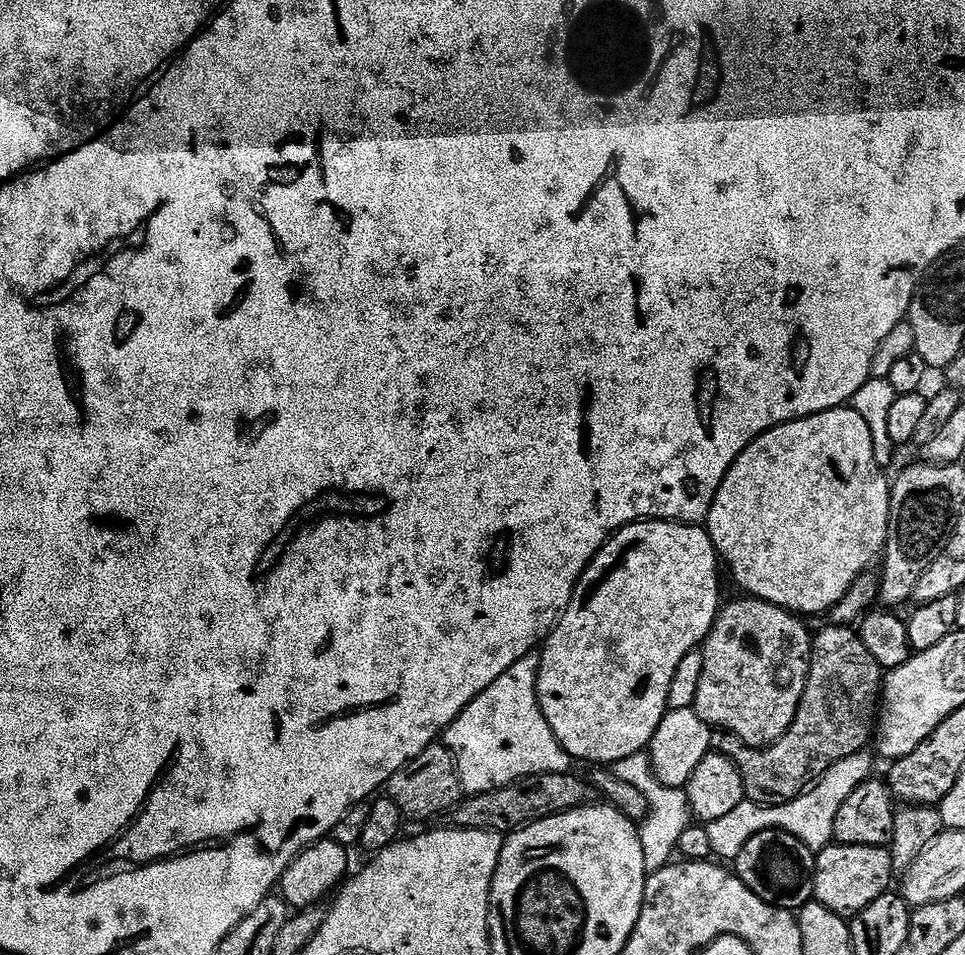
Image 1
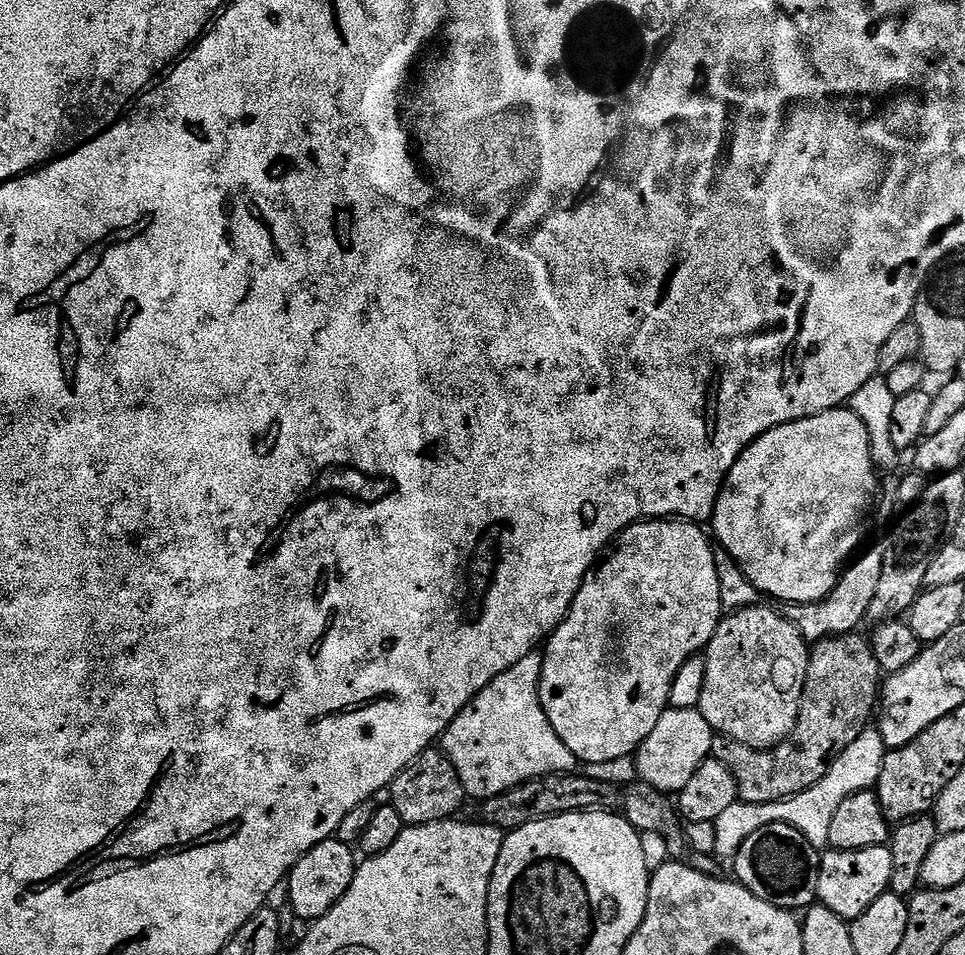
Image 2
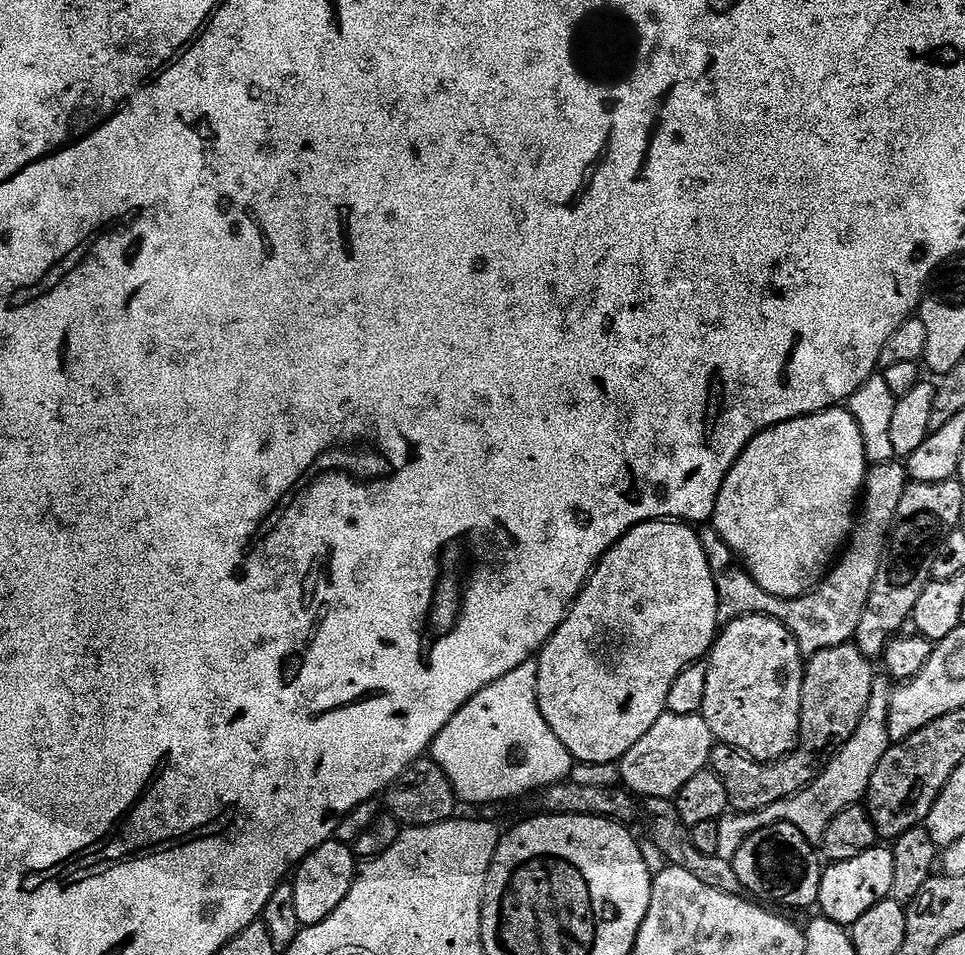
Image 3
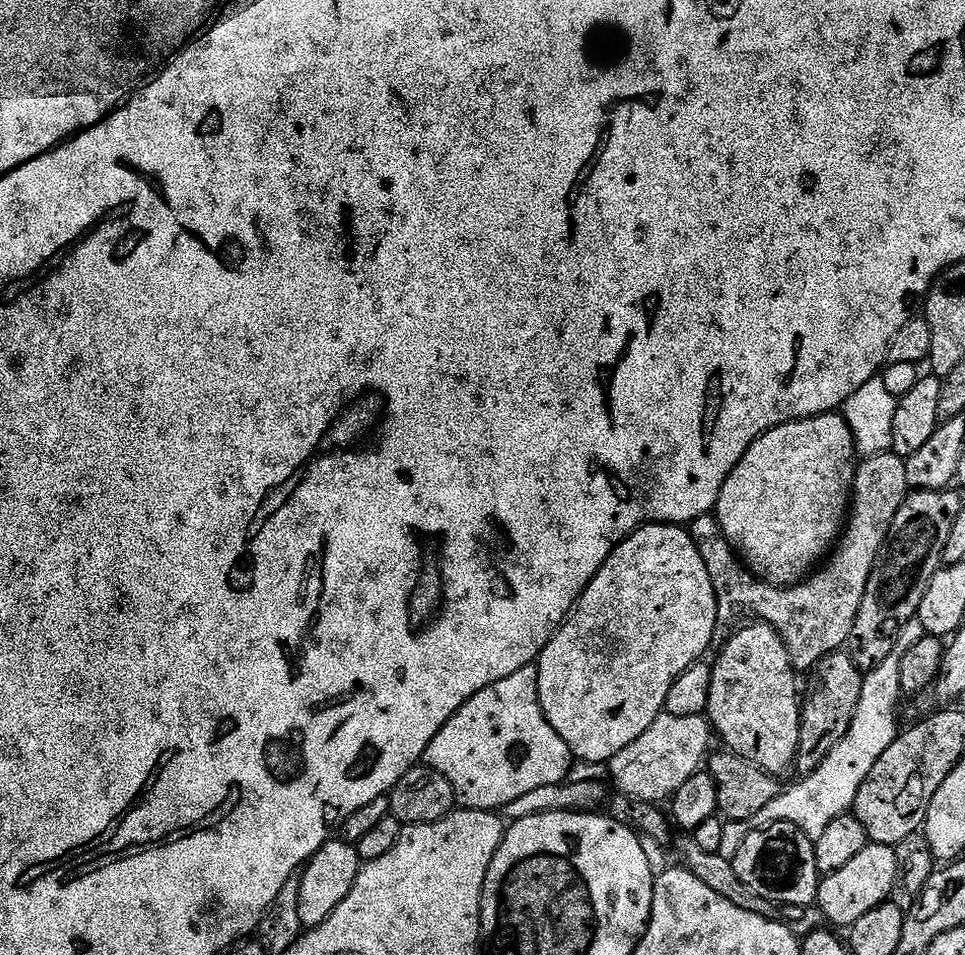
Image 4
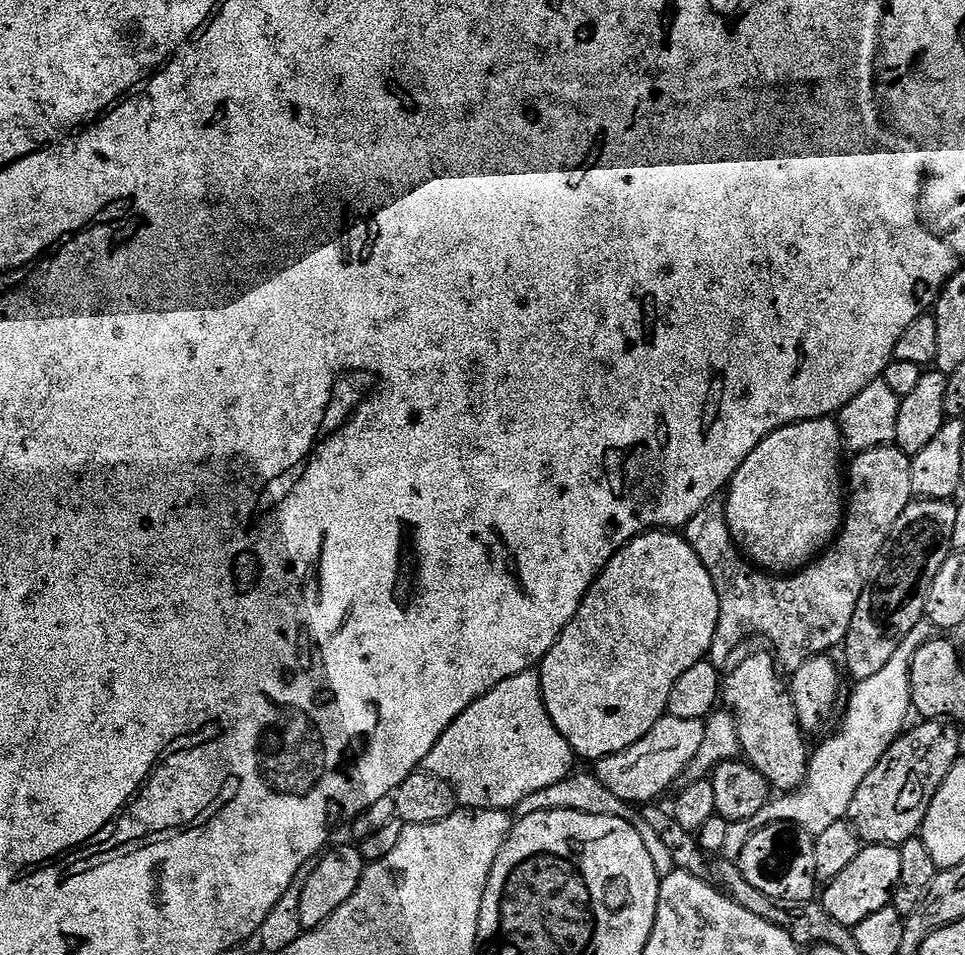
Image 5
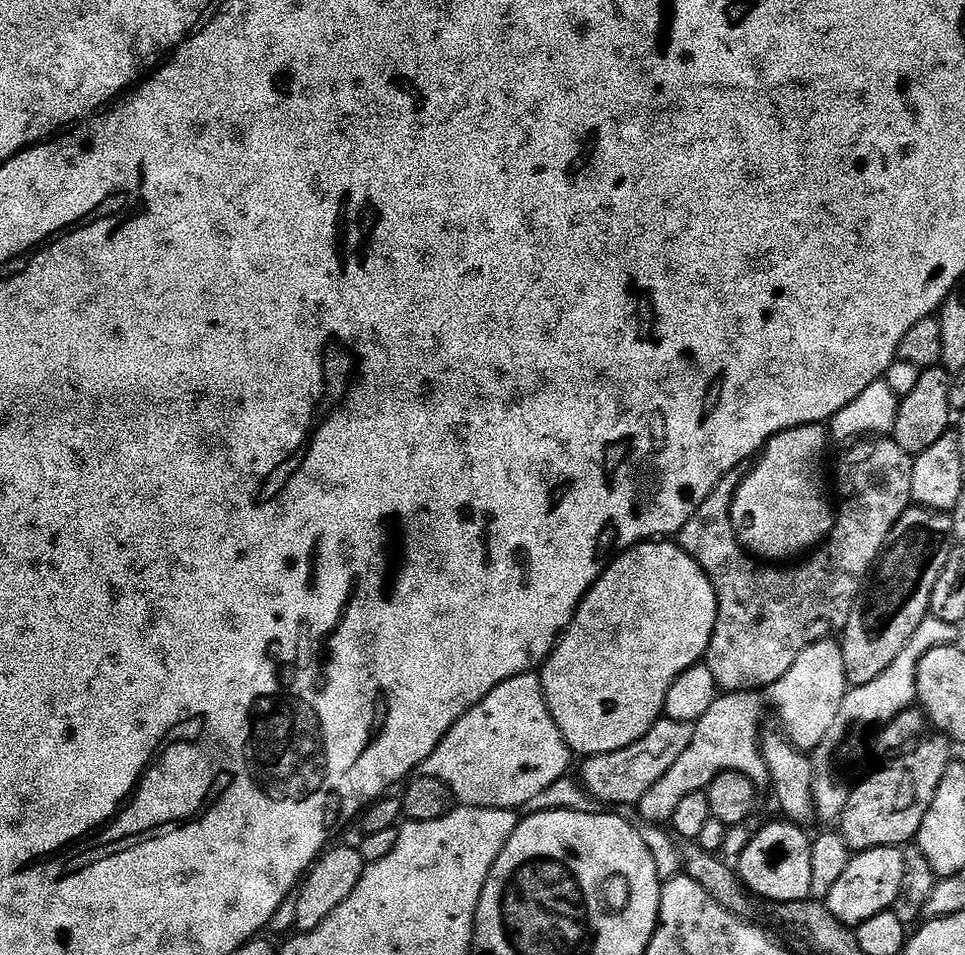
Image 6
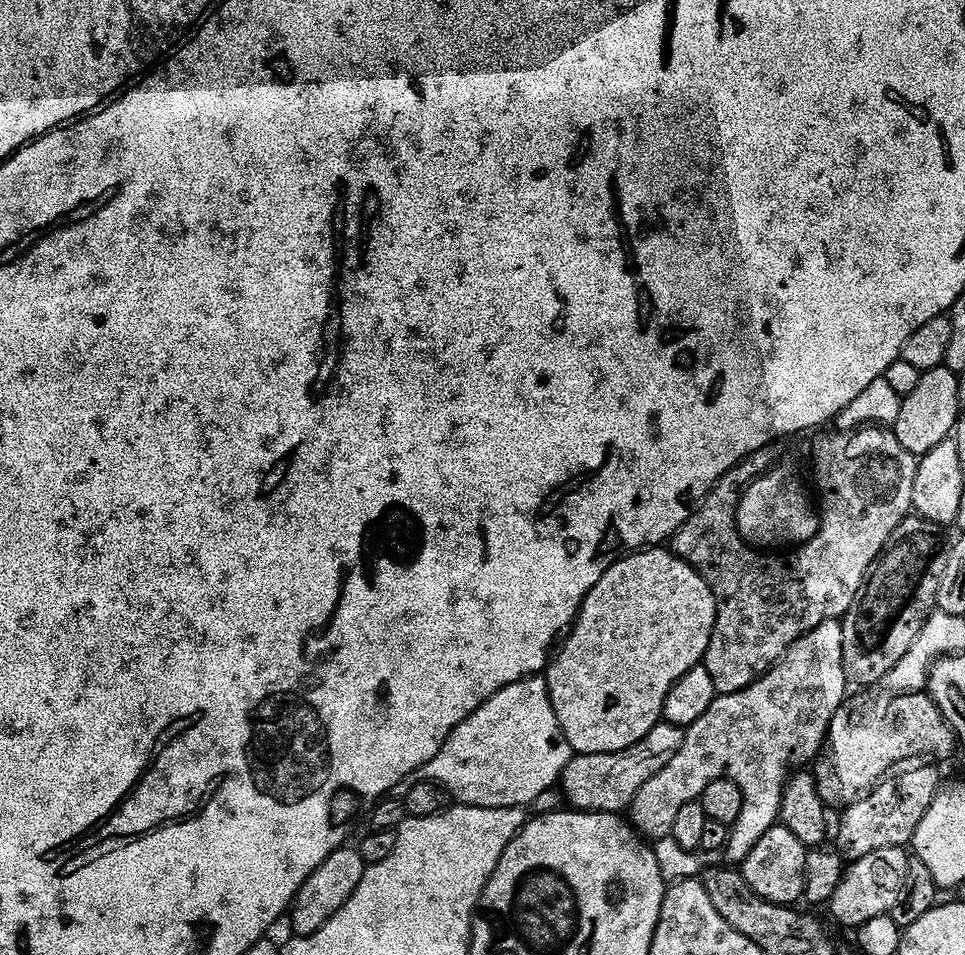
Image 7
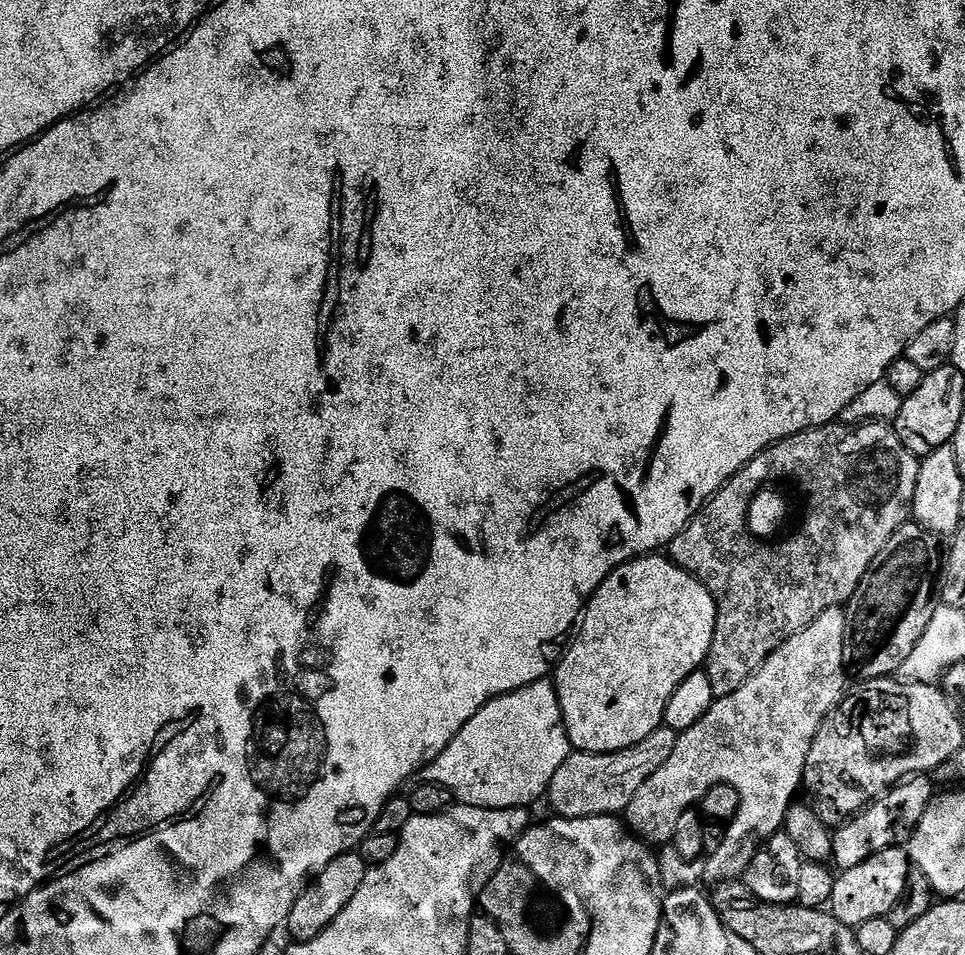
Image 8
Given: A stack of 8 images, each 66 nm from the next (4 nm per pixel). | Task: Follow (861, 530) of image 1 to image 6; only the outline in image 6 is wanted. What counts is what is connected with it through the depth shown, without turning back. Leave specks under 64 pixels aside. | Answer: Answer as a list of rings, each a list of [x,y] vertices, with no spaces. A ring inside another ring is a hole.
[[[803,424],[779,432],[764,445],[758,459],[751,465],[753,468],[747,469],[732,503],[734,534],[745,552],[764,562],[788,562],[793,558],[803,557],[809,550],[823,545],[827,540],[834,523],[834,504],[833,501],[832,504],[828,501],[828,492],[824,489],[824,451],[828,444],[830,445],[830,432],[824,424]]]

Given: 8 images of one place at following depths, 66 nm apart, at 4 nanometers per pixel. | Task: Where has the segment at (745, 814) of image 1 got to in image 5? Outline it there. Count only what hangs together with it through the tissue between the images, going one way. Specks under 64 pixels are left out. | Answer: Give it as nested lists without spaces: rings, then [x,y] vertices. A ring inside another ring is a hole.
[[[926,619],[920,620],[918,626],[914,626],[914,630],[910,630],[910,634],[906,634],[906,638],[902,638],[902,642],[898,642],[898,650],[894,650],[894,655],[891,656],[890,662],[886,662],[883,670],[878,670],[878,674],[874,674],[871,678],[855,681],[856,689],[853,690],[852,697],[849,698],[848,705],[844,708],[844,717],[841,718],[836,733],[829,740],[822,741],[817,752],[815,749],[811,753],[808,762],[808,776],[805,778],[804,784],[794,792],[769,799],[762,813],[765,821],[796,824],[814,838],[818,834],[822,834],[822,830],[834,826],[834,822],[847,817],[850,802],[854,802],[854,794],[858,790],[858,786],[862,786],[862,778],[866,778],[866,774],[870,774],[870,770],[874,770],[874,766],[878,766],[882,754],[886,754],[886,750],[890,750],[893,742],[905,731],[904,719],[907,718],[908,712],[910,716],[913,711],[912,695],[910,694],[910,662],[914,662],[914,654],[918,654],[918,650],[922,650],[924,643],[933,639],[933,636],[934,629],[931,622]]]

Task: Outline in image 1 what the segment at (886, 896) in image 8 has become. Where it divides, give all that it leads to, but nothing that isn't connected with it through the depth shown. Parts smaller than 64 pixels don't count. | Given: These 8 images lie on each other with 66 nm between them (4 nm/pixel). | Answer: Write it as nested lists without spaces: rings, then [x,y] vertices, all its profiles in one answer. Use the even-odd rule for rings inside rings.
[[[831,843],[816,853],[814,870],[815,903],[834,910],[834,914],[851,918],[857,916],[874,898],[893,887],[892,853],[887,847],[854,846],[853,844]]]

